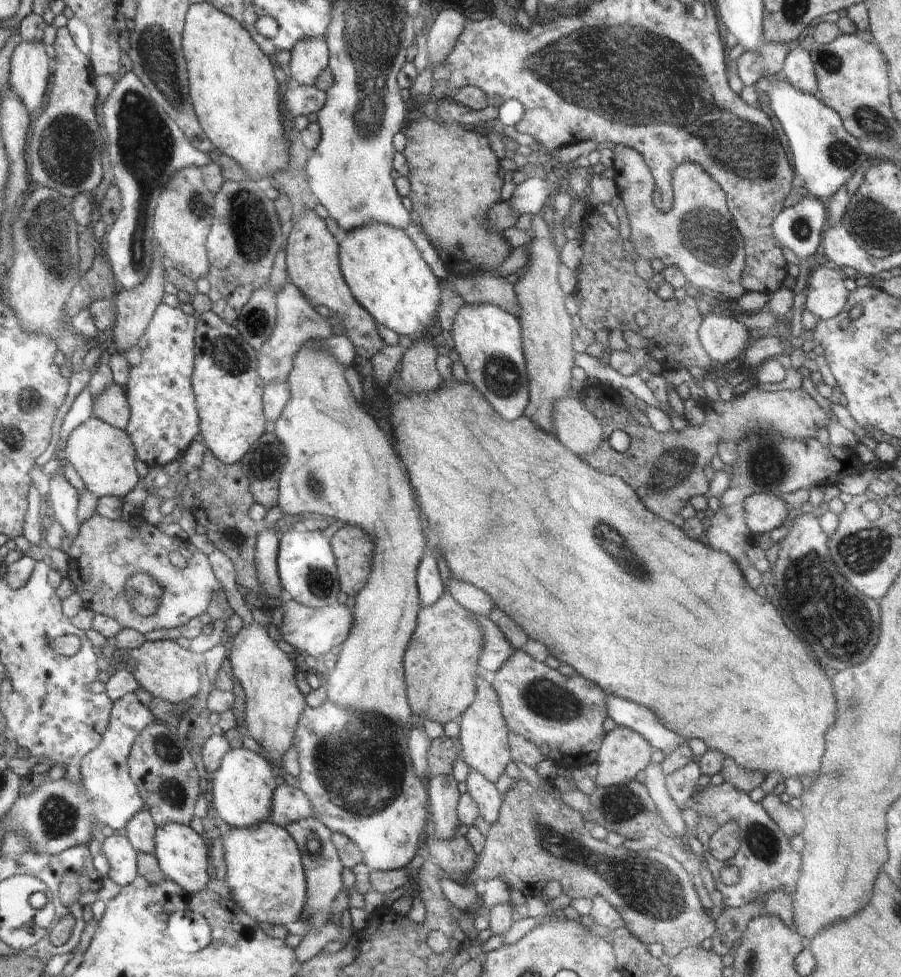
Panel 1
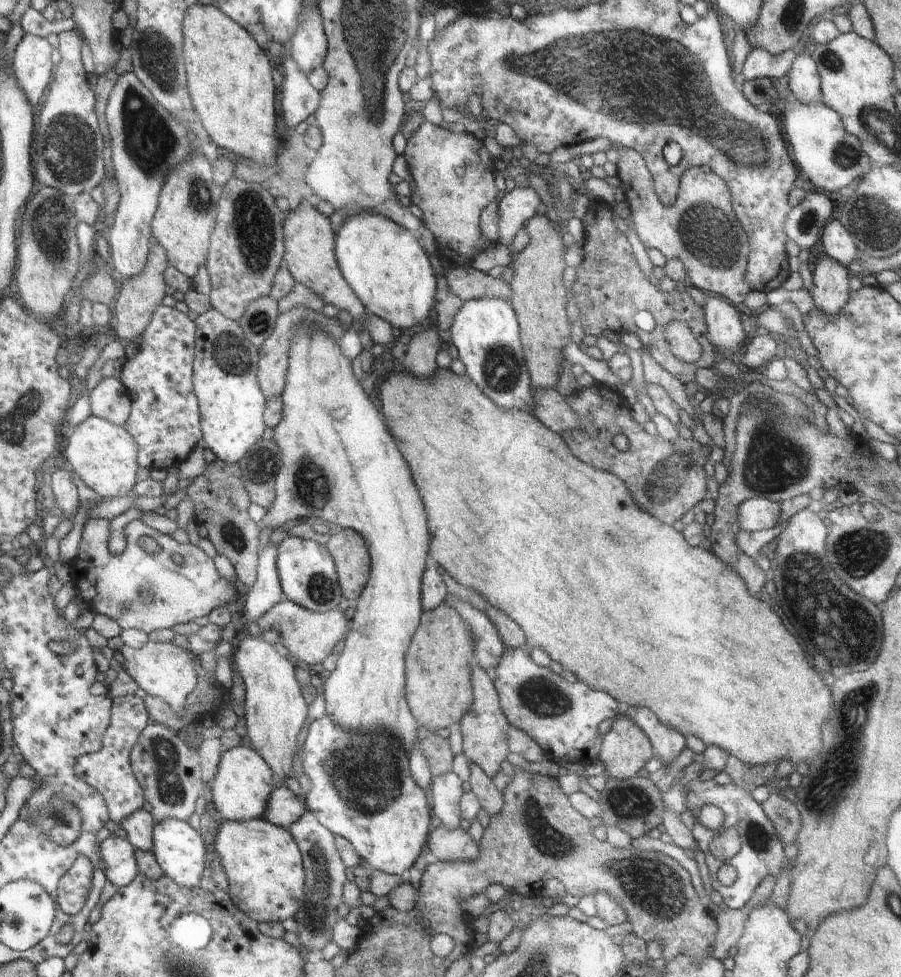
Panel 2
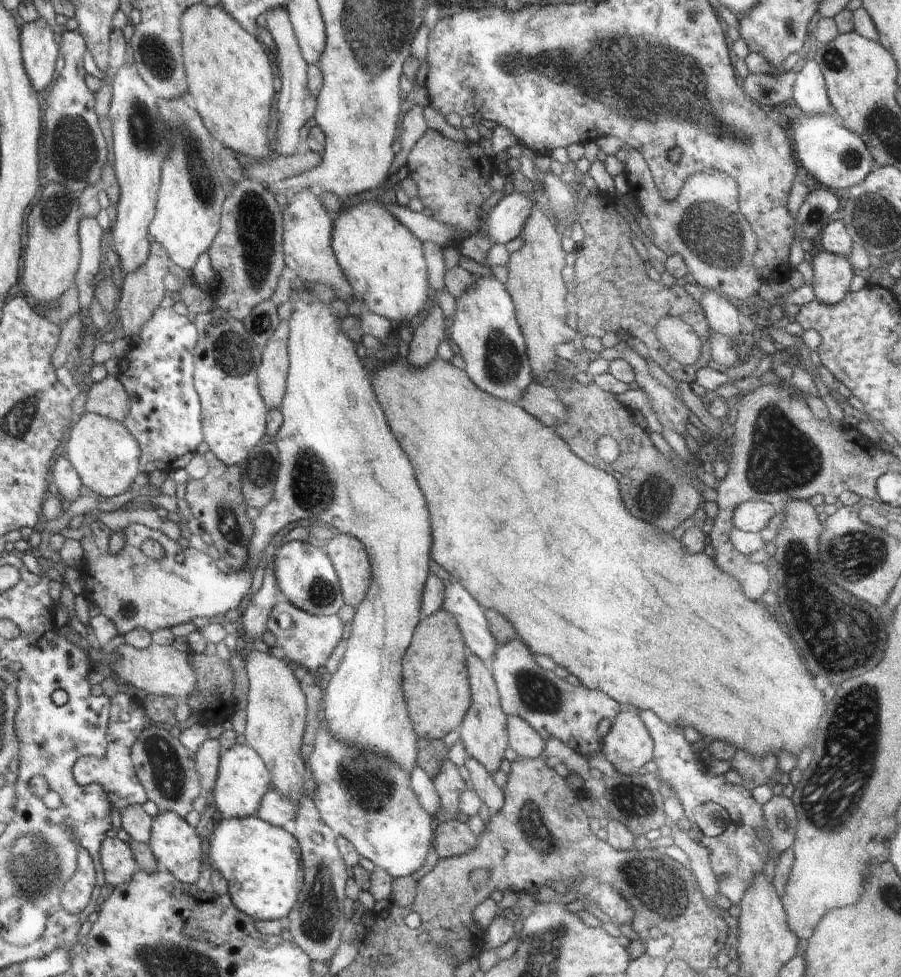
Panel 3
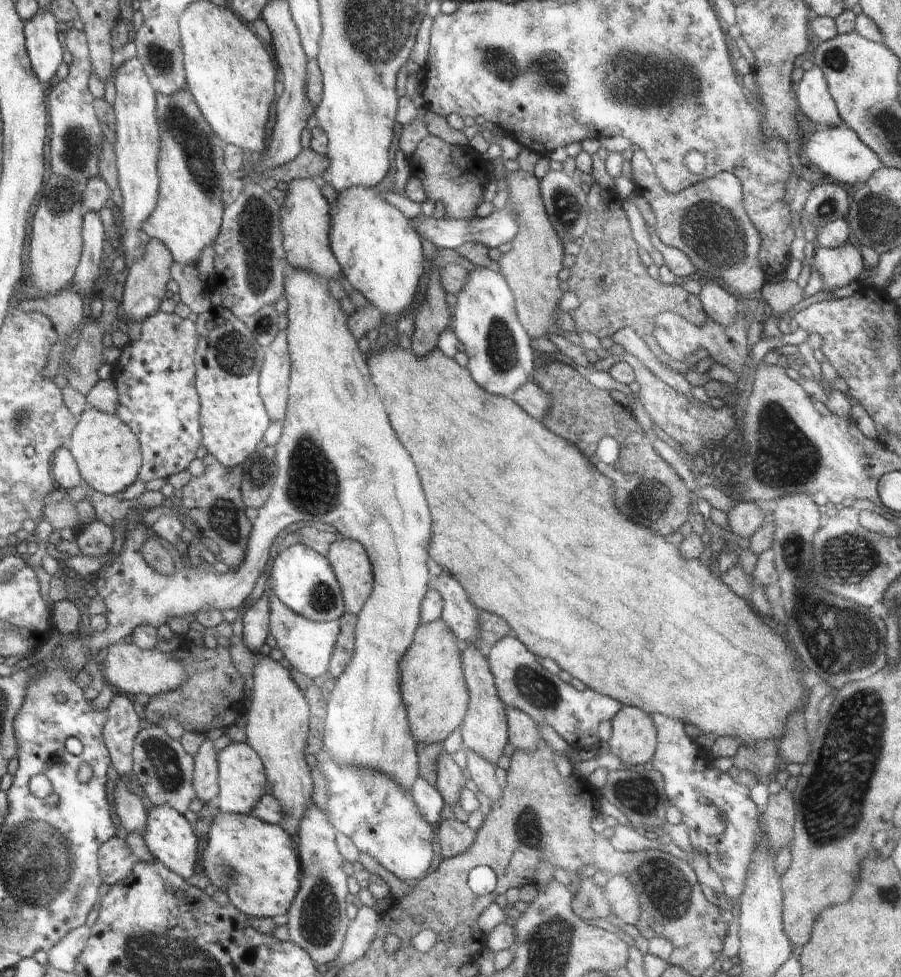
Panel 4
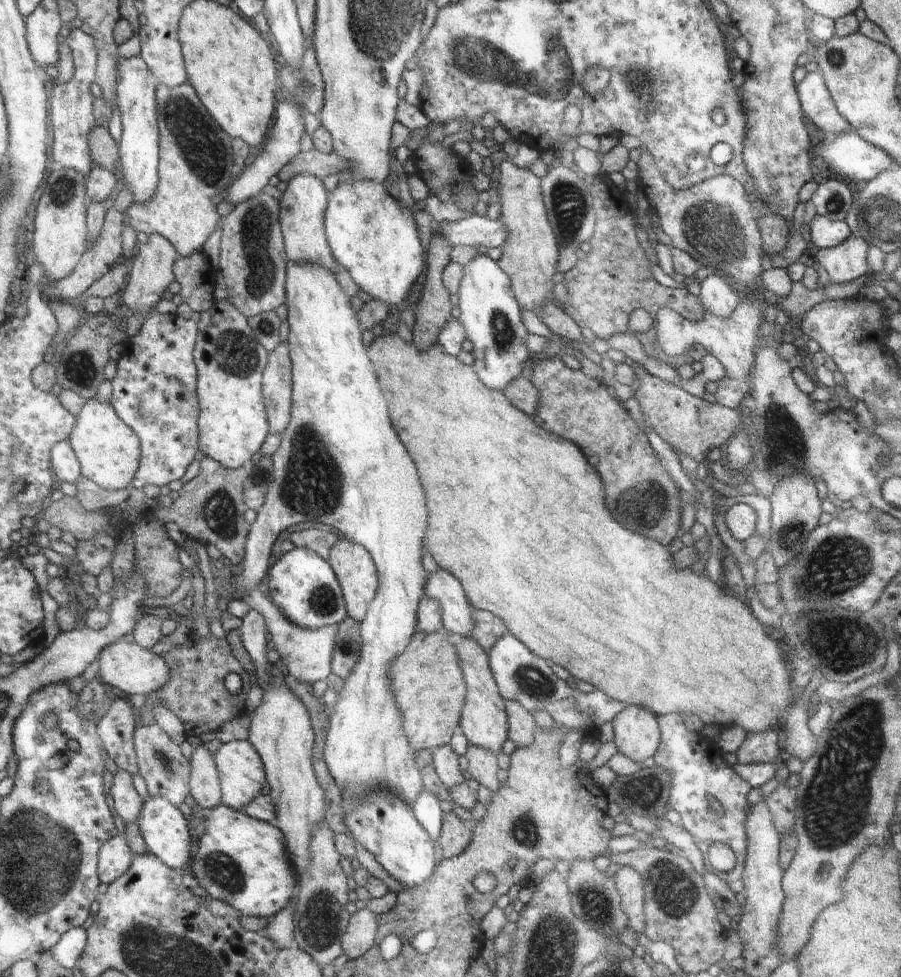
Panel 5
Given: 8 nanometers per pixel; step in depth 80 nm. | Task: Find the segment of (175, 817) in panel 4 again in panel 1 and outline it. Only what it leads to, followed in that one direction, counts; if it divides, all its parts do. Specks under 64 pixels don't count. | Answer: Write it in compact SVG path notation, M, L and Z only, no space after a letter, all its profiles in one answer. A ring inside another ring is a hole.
M169 822L157 827L155 835L155 856L166 878L172 879L191 893L200 892L208 883L208 848L200 834L196 834L190 825Z

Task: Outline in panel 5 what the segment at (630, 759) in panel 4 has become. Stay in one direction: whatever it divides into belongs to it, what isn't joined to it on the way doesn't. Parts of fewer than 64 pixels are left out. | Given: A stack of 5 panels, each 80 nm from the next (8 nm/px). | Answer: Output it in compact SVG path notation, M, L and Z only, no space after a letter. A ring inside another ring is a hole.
M627 706L612 722L618 752L640 763L658 752L662 742L660 715L642 706Z

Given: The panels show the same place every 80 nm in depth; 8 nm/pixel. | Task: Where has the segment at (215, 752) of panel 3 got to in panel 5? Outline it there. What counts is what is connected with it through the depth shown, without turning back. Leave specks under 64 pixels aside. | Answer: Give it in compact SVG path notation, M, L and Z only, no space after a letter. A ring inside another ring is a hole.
M206 742L192 754L191 792L199 807L215 809L223 801L222 783L215 756L206 750Z

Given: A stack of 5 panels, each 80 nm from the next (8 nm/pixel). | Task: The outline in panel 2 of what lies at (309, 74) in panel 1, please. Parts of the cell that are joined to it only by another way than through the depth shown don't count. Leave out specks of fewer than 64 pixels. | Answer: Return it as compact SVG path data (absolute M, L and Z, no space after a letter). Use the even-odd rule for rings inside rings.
M314 3L302 8L289 48L292 58L307 75L323 66L327 56L327 35L319 8Z

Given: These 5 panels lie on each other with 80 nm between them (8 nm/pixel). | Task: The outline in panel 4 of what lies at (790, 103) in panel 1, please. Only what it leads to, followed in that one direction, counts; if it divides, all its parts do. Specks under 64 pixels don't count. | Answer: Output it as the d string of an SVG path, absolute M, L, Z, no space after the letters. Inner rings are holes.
M820 126L815 130L809 136L808 144L804 145L806 161L816 165L834 183L862 185L870 178L872 172L884 167L875 152L846 126L830 126L830 128Z

